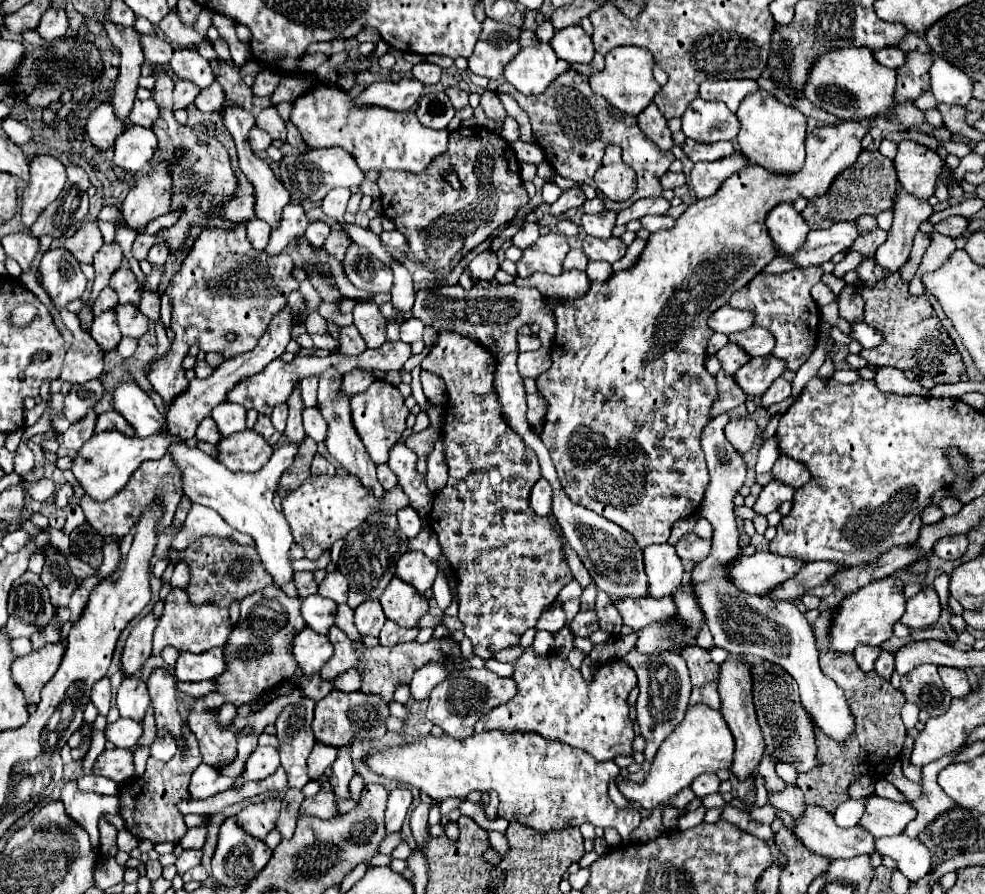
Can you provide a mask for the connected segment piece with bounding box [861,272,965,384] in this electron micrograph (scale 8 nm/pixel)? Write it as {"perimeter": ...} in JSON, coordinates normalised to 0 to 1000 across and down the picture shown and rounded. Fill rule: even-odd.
{"perimeter":[[[913,306],[892,313],[886,324],[876,322],[878,360],[896,374],[896,383],[886,391],[876,391],[874,398],[884,409],[907,409],[917,416],[929,414],[933,421],[945,423],[949,430],[970,430],[980,416],[980,407],[970,391],[965,378],[953,362],[945,340],[939,331],[927,333]]]}

